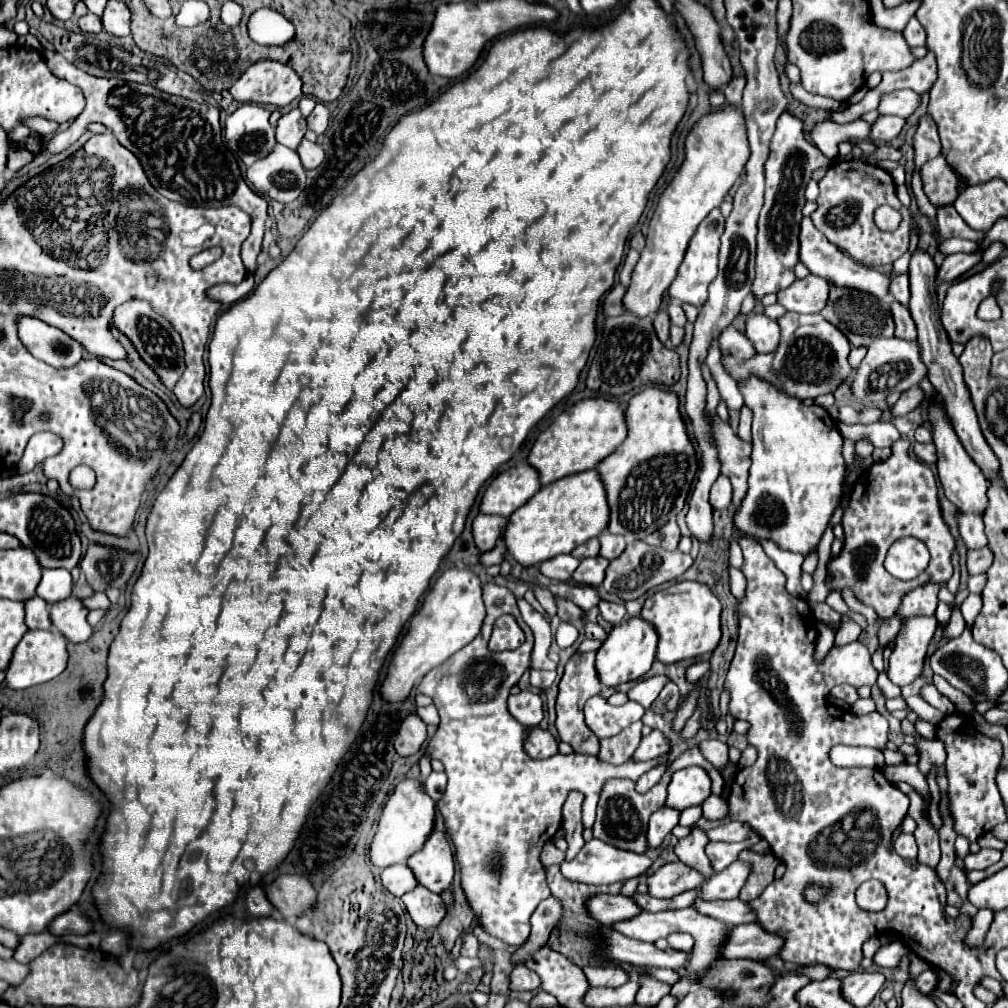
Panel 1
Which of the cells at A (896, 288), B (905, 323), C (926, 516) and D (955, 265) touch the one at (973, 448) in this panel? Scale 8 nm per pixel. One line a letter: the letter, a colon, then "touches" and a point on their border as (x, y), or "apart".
A: touches (908, 289)
B: touches (913, 321)
C: apart
D: touches (935, 277)

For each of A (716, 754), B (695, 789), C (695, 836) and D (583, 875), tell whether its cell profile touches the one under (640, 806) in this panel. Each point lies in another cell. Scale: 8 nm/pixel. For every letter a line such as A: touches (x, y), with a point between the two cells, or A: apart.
A: touches (708, 759)
B: touches (686, 767)
C: apart
D: touches (617, 847)

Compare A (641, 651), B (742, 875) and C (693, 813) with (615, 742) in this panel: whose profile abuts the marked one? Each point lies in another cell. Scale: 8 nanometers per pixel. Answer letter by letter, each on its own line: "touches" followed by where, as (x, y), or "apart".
A: apart
B: apart
C: apart

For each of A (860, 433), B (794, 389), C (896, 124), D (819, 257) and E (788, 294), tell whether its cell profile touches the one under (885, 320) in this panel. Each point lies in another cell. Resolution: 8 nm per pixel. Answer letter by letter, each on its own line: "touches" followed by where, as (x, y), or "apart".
A: apart
B: touches (836, 327)
C: apart
D: touches (856, 288)
E: touches (827, 296)

